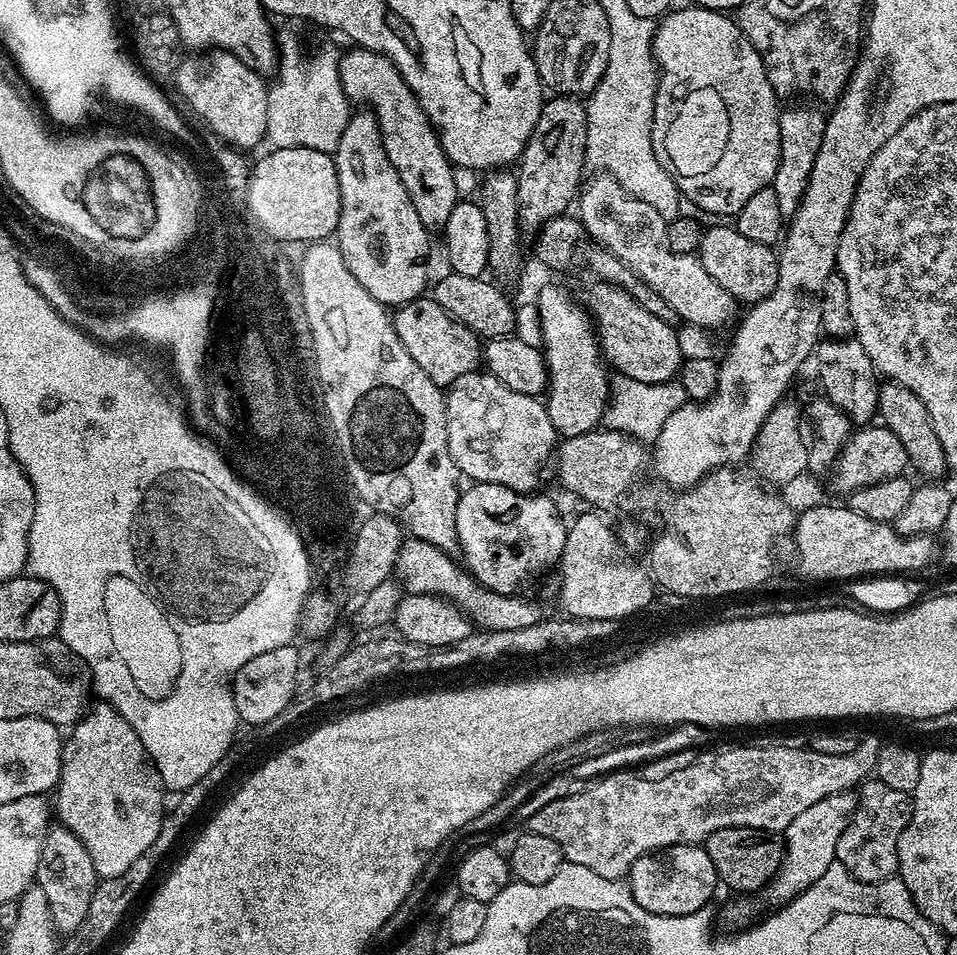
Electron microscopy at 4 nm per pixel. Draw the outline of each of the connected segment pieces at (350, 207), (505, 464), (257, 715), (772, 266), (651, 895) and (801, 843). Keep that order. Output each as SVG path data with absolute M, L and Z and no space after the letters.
M367 110L351 113L334 159L340 191L340 217L334 243L350 268L350 274L354 274L354 278L358 278L358 282L362 282L362 286L366 286L366 290L370 290L370 294L374 294L374 298L378 298L378 302L385 306L399 306L411 300L420 300L425 295L424 287L428 288L430 284L428 268L424 265L428 260L430 230L422 226L422 218L418 218L418 210L414 210L410 194L406 194L406 186L402 186L398 178L398 170L394 170L394 165L390 163L375 114Z
M477 370L456 380L446 392L448 405L448 449L461 477L478 484L497 484L521 494L532 494L540 484L544 467L549 467L558 444L558 433L550 422L548 405L539 396L518 394L506 382L498 382L487 370Z
M295 643L278 646L278 650L266 650L258 658L250 658L232 680L232 697L236 707L236 719L241 725L255 726L270 722L297 695L296 675L300 672L300 652Z
M735 226L728 228L703 229L698 255L706 274L726 290L741 305L757 304L762 298L769 296L778 286L778 266L780 265L777 253L769 245L762 242L750 242Z
M675 844L658 852L647 852L632 864L626 883L642 910L667 916L685 916L707 909L708 899L718 889L714 863L700 844Z
M851 791L830 794L822 798L822 802L814 802L810 810L802 810L802 814L798 814L798 818L794 818L794 822L784 828L783 860L776 875L770 880L770 889L777 905L783 906L802 894L811 884L818 882L818 878L822 878L822 874L826 874L832 864L837 863L838 838L844 833L855 810L856 796Z

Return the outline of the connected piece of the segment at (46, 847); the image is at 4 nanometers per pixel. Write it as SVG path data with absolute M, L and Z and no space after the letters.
M49 827L42 842L42 858L38 858L34 884L46 894L50 918L57 933L71 934L78 930L78 926L86 918L86 910L94 897L97 883L94 862L90 862L90 854L86 854L86 848L82 846L80 839L66 827Z

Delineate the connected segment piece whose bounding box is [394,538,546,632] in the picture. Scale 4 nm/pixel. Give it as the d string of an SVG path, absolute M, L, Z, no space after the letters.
M408 538L398 550L394 576L405 593L414 596L441 596L451 604L458 605L473 625L485 632L522 630L523 627L534 626L545 619L546 612L538 601L527 600L524 594L503 596L494 590L483 588L452 559L449 553L430 542Z

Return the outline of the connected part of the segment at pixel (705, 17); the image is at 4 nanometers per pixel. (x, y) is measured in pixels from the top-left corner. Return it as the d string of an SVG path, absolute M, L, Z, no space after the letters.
M673 7L656 24L656 33L652 36L652 56L656 60L658 69L658 83L656 86L656 97L654 98L654 122L652 123L652 145L654 154L658 162L665 170L672 175L674 182L678 186L681 197L688 200L696 208L701 208L704 212L709 212L712 216L728 216L734 218L758 194L758 190L771 185L774 174L778 170L778 158L780 157L780 114L781 105L778 103L776 91L770 86L770 78L766 74L766 66L754 50L754 46L746 38L746 34L740 29L740 25L727 11L715 8L689 8Z

